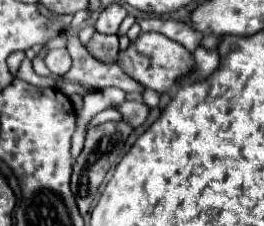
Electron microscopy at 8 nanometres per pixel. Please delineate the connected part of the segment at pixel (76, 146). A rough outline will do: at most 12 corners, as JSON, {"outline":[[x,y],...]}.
{"outline":[[120,88],[84,96],[76,112],[72,156],[82,152],[88,122],[98,112],[124,102]]}

